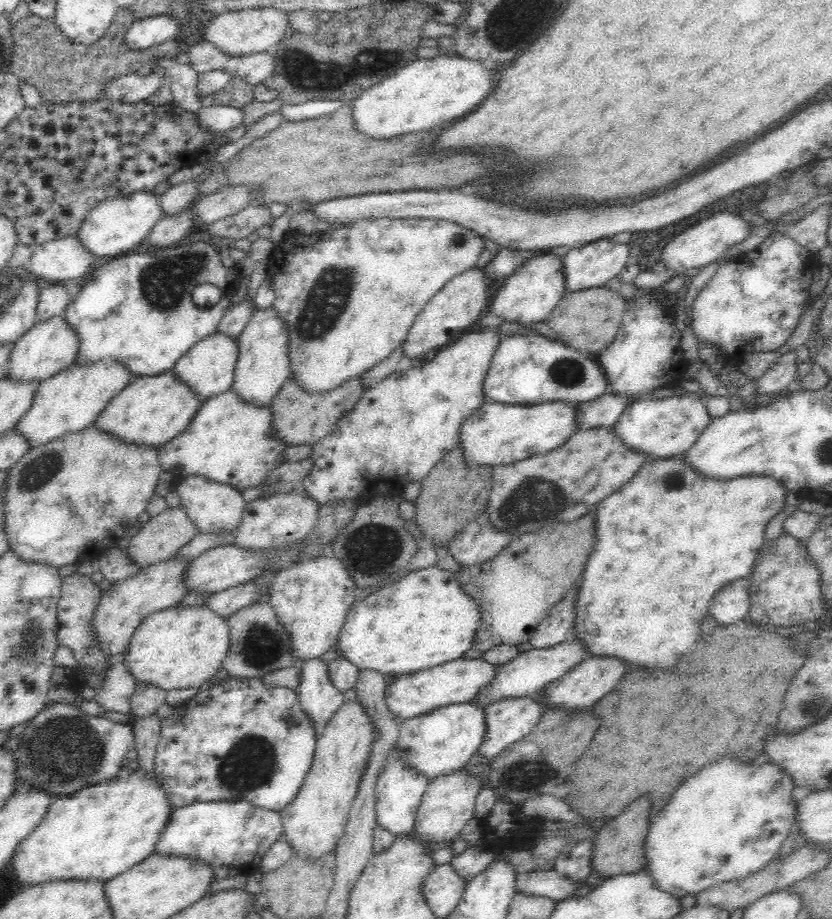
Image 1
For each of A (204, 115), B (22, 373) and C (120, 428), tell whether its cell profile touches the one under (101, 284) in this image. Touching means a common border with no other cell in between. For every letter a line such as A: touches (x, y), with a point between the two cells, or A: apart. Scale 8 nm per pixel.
A: apart
B: touches (75, 337)
C: touches (153, 375)

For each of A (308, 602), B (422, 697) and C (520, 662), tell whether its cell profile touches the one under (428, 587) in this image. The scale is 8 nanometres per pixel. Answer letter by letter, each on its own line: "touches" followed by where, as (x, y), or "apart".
A: touches (344, 621)
B: touches (427, 668)
C: apart

